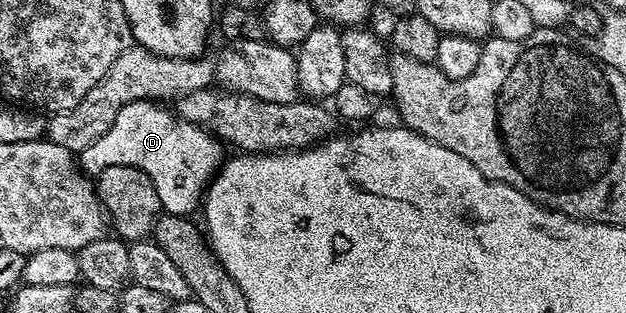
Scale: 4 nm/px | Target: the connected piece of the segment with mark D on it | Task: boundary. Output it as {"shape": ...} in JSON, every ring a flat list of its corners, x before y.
{"shape":[[139,99,130,105,122,105,118,109,118,117,114,117,114,125,94,141,84,151,79,152,78,163,89,176,95,177,100,174,102,169,110,165,130,165,142,169,150,181,154,181,154,189,158,193,158,201,161,208,169,215,191,216,192,210,201,206,204,198,204,192,208,189,208,184,216,178,216,172,220,170,225,162,226,150,225,144,216,136,211,135,209,131,202,127,195,127,192,123,187,123,179,115,168,111,167,106,151,99]]}

